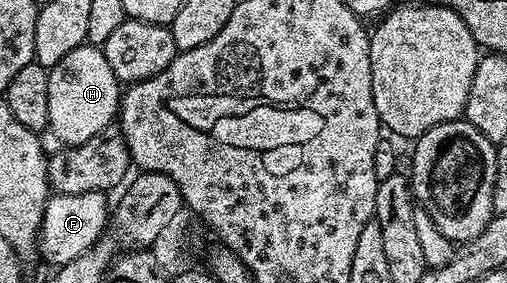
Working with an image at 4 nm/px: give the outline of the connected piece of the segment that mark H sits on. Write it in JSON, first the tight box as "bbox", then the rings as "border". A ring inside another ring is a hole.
{"bbox":[48,44,122,146],"border":[[[83,44],[48,70],[48,132],[62,146],[75,146],[99,135],[116,120],[122,90],[103,50],[96,44]]]}

